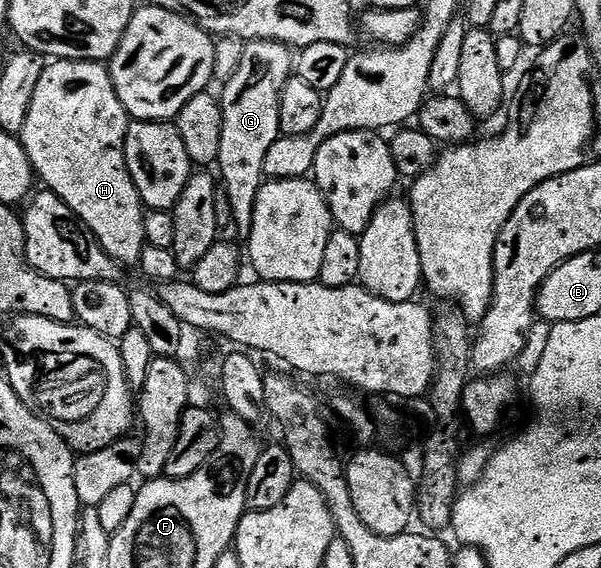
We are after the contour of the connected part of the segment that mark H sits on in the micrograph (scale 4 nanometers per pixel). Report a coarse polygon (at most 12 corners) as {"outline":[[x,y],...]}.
{"outline":[[53,59],[18,133],[110,259],[139,265],[130,123],[95,60]]}

